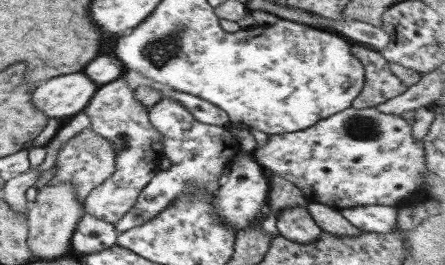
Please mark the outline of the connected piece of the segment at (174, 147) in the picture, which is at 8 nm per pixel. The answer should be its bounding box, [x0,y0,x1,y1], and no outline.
[114,98,238,233]

